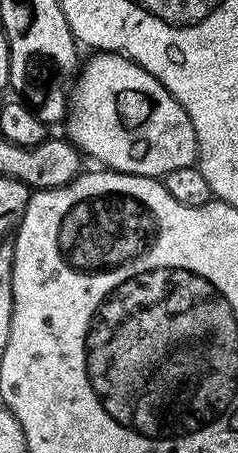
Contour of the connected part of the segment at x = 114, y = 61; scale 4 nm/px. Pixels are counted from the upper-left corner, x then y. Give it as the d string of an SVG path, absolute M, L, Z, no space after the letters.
M98 52L90 61L81 65L70 94L68 115L64 121L65 135L79 153L99 160L99 165L116 172L127 172L133 176L161 178L168 170L180 170L184 166L195 166L198 162L198 139L192 122L172 98L172 94L148 70L144 70L135 60L121 56L119 52Z

